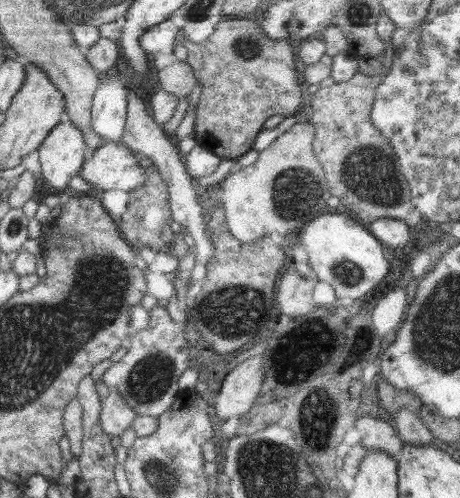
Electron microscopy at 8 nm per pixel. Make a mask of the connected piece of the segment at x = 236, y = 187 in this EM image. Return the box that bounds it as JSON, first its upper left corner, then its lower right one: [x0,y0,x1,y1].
[215,122,330,243]

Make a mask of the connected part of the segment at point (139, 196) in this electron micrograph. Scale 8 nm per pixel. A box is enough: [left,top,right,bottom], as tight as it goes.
[117,154,193,260]

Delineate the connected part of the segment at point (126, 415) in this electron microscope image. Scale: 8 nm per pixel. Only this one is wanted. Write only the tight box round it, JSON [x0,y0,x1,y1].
[99,388,137,437]

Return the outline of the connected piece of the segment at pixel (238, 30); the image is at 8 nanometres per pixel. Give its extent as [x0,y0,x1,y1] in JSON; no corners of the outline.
[182,17,305,159]

